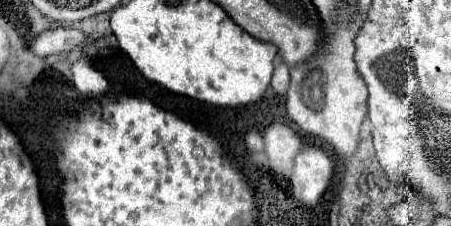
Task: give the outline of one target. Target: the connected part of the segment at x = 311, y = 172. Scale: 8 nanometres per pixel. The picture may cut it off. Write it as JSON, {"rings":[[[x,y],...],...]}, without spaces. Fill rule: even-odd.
{"rings":[[[304,148],[294,160],[292,194],[302,208],[316,208],[332,186],[334,164],[320,148]]]}

